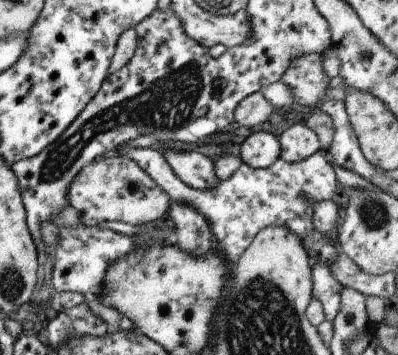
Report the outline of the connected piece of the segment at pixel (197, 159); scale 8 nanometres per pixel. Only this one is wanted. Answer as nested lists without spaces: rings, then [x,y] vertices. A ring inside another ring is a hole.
[[[156,145],[179,180],[195,190],[211,190],[219,184],[214,163],[201,152],[175,150]]]

